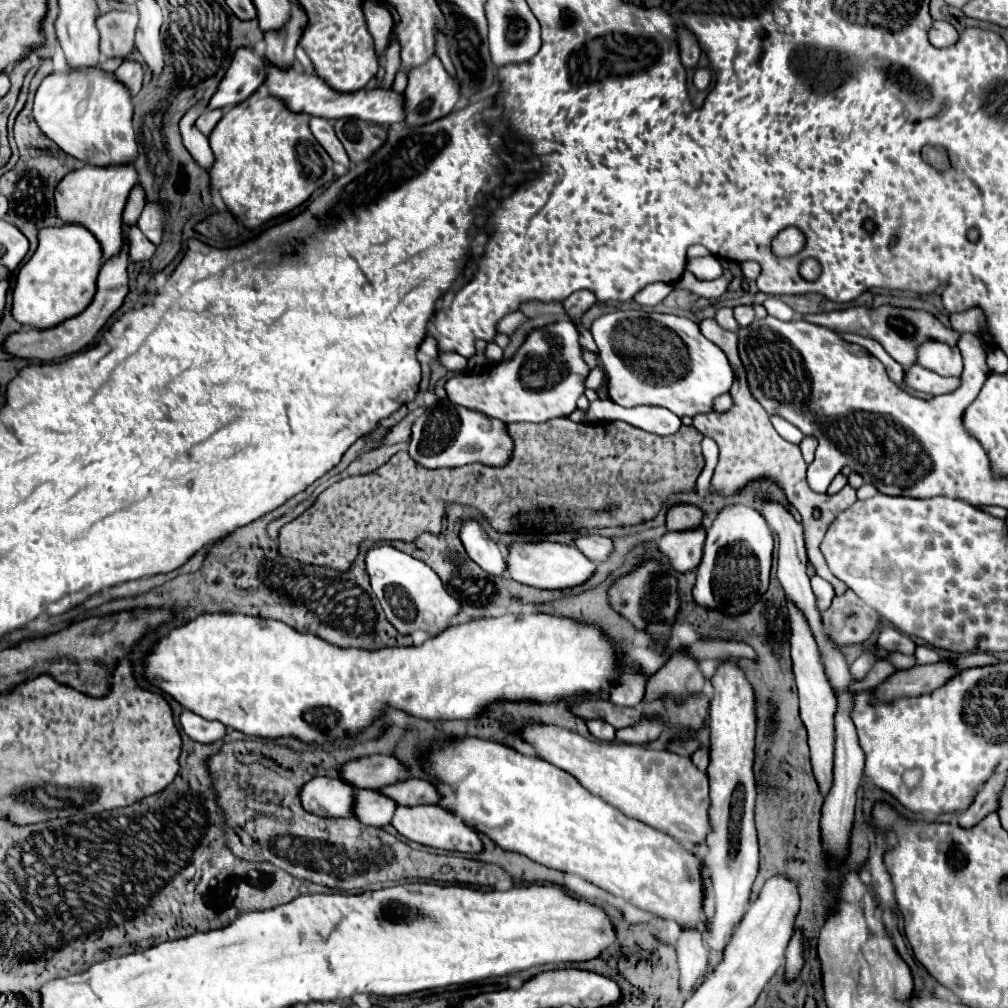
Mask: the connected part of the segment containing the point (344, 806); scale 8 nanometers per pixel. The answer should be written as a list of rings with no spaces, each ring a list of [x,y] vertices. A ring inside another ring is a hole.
[[[312,778],[310,782],[306,782],[300,792],[300,804],[306,812],[312,812],[316,816],[350,816],[348,814],[348,802],[352,800],[352,788],[340,780],[340,778]]]

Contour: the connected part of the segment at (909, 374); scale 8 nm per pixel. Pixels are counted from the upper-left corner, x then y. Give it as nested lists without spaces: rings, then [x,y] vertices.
[[[920,364],[910,366],[906,370],[904,382],[910,388],[914,388],[914,390],[920,390],[920,392],[926,392],[926,394],[932,394],[932,396],[950,394],[950,392],[954,392],[960,386],[960,378],[944,378],[944,376],[938,376],[938,374],[930,372],[930,370],[922,368]]]

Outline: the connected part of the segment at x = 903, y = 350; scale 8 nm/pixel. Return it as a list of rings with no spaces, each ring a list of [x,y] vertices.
[[[880,306],[880,308],[848,308],[848,310],[836,310],[830,314],[814,314],[814,316],[804,316],[806,320],[826,326],[834,332],[852,332],[860,336],[870,336],[876,338],[884,350],[904,368],[910,366],[910,358],[916,358],[916,348],[928,340],[944,342],[950,346],[956,346],[960,340],[960,332],[942,326],[938,318],[924,310],[904,310],[904,308],[892,308],[892,306]]]

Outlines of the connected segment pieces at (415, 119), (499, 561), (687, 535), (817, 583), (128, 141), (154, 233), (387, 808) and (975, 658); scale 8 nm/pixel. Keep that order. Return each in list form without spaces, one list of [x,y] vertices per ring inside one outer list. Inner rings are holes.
[[[438,56],[430,58],[424,66],[418,66],[408,74],[408,88],[404,90],[404,114],[406,114],[406,126],[424,126],[438,118],[444,118],[450,114],[460,98],[460,92],[456,90],[456,80],[450,78],[440,62]]]
[[[466,518],[460,526],[460,540],[466,548],[466,554],[486,572],[502,576],[504,574],[504,556],[494,540],[486,534],[478,520]]]
[[[698,526],[694,530],[684,532],[666,532],[660,538],[660,552],[670,558],[672,566],[678,572],[694,570],[700,564],[702,558],[702,546],[704,546],[706,530],[704,526]]]
[[[814,576],[812,578],[812,590],[814,590],[814,596],[816,596],[818,610],[826,610],[830,606],[832,598],[834,598],[834,588],[826,580]]]
[[[64,70],[42,80],[36,96],[32,116],[40,130],[56,142],[72,158],[92,166],[134,164],[140,150],[132,128],[132,96],[114,80],[112,72],[92,70]]]
[[[144,206],[136,226],[152,244],[158,244],[164,234],[164,210],[160,206]]]
[[[354,790],[352,816],[366,826],[386,826],[392,820],[396,806],[388,798],[380,798],[376,790]]]
[[[966,654],[966,656],[952,660],[952,662],[960,668],[974,668],[974,666],[984,666],[984,664],[996,664],[1000,660],[992,654]]]

